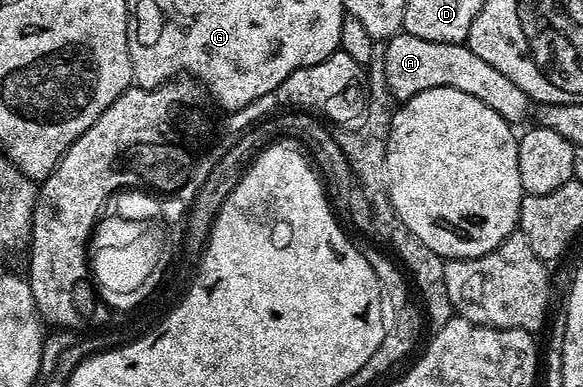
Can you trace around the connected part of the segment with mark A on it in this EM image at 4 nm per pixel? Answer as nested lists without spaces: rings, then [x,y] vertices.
[[[400,31],[397,36],[386,42],[384,49],[387,50],[384,53],[382,50],[381,64],[387,80],[387,92],[392,98],[396,97],[396,102],[408,101],[413,95],[417,95],[421,91],[429,91],[433,87],[453,87],[457,91],[465,91],[465,95],[473,95],[473,99],[481,99],[481,103],[493,107],[493,111],[497,111],[497,115],[501,115],[501,119],[505,119],[512,127],[519,127],[519,124],[531,113],[533,102],[527,93],[521,91],[521,87],[513,79],[509,79],[509,75],[501,75],[501,71],[497,71],[497,67],[489,67],[489,63],[485,63],[485,59],[481,59],[481,55],[473,55],[473,51],[465,43],[457,45],[437,43],[429,39],[417,39],[417,35],[409,35]]]

